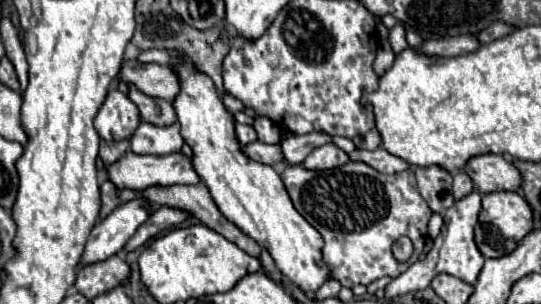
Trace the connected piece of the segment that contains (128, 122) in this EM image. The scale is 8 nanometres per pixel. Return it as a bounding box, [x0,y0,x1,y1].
[94,88,140,140]

